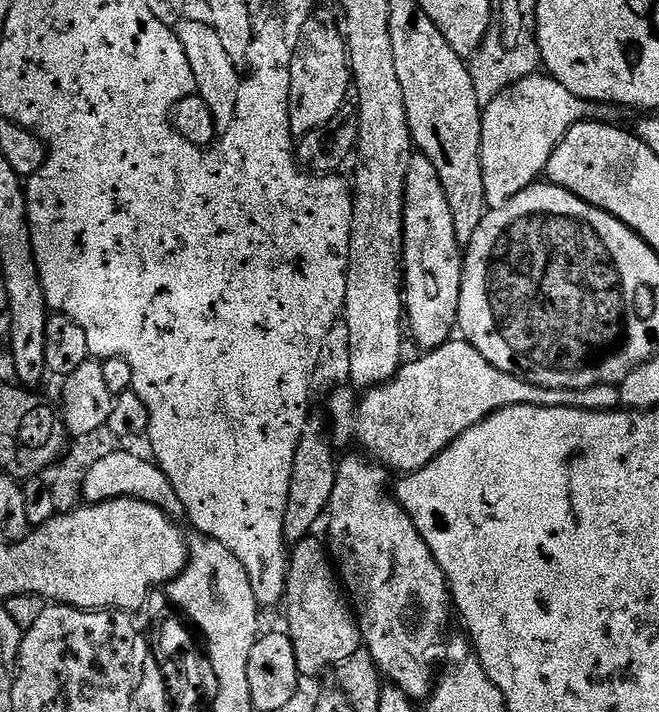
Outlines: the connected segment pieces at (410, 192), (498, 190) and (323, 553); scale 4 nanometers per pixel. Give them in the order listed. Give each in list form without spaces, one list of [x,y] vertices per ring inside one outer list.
[[[417,163],[408,172],[408,186],[404,190],[402,275],[406,324],[420,350],[433,352],[453,339],[458,328],[456,315],[463,273],[462,248],[456,242],[454,218],[442,182],[432,164]]]
[[[544,72],[510,85],[493,102],[485,105],[481,113],[480,161],[485,203],[492,208],[500,208],[535,183],[547,169],[555,148],[575,124],[587,120],[620,126],[625,123],[626,115],[628,110],[623,105],[580,99]]]
[[[309,534],[302,540],[295,541],[288,562],[288,627],[286,632],[291,637],[294,654],[297,655],[297,668],[301,677],[320,676],[327,668],[335,669],[347,662],[352,654],[362,646],[360,621],[346,595],[346,589],[338,575],[338,569],[330,555],[330,548],[323,539],[315,540],[315,535]]]

